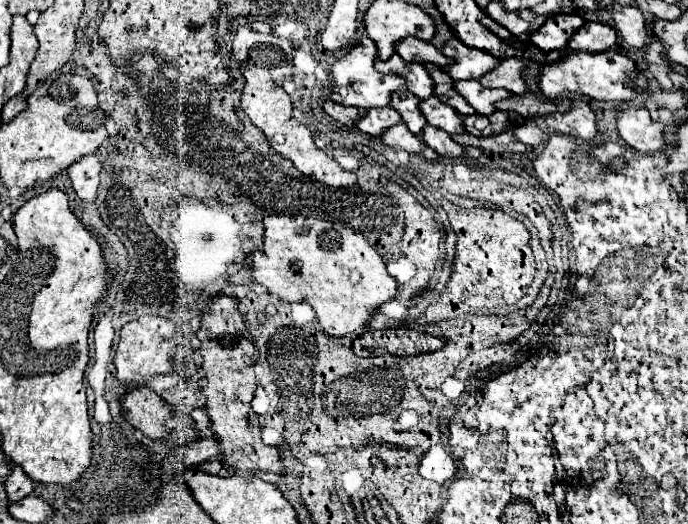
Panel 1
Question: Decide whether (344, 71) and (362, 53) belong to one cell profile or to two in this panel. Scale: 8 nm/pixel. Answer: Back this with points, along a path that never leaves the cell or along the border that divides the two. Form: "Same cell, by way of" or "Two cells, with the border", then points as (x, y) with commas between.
Same cell, by way of (356, 65)

